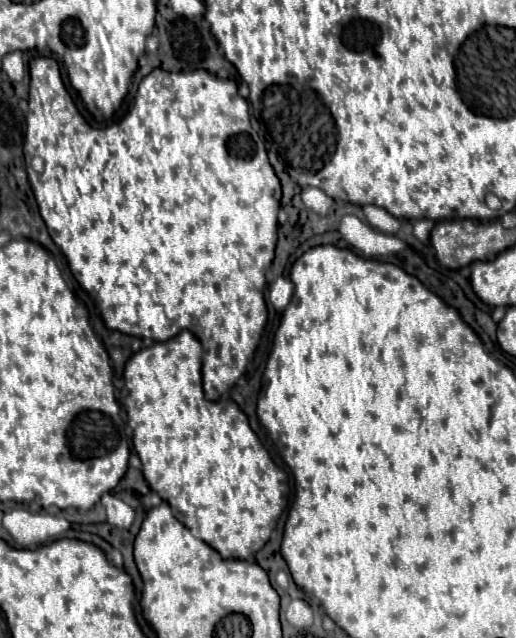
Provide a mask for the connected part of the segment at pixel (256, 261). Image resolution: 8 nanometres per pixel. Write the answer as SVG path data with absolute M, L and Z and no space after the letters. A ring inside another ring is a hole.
M53 57L31 59L29 73L31 73L31 89L29 89L27 135L25 135L23 151L25 151L29 183L33 187L41 217L47 225L51 239L65 253L75 279L97 301L97 307L99 307L103 321L107 323L109 329L117 329L121 333L129 333L129 335L137 335L137 337L147 337L153 341L167 341L185 329L189 329L195 337L199 337L199 341L203 345L205 397L209 401L217 401L245 373L247 363L251 361L255 347L261 339L263 327L267 323L265 265L269 269L273 255L275 255L277 213L281 207L279 177L275 175L275 171L269 163L263 139L251 127L249 105L237 93L237 83L233 79L221 79L221 77L209 73L207 69L197 69L197 71L189 71L189 73L169 73L163 69L153 69L139 83L131 111L119 123L113 123L103 129L95 129L79 113L71 95L69 95L69 103L67 103L67 89L61 81L61 71L59 71L59 65Z

